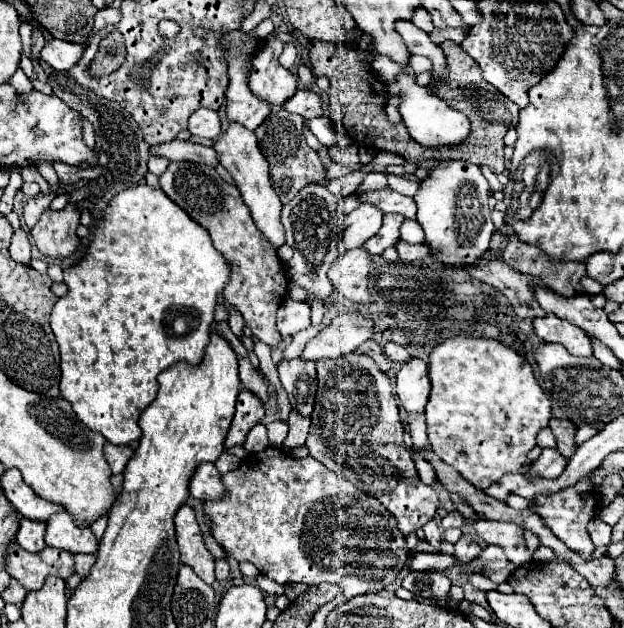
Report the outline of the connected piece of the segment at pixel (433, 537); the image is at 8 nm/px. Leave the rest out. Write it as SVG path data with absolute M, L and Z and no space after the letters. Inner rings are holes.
M431 519L429 523L425 523L425 527L423 527L423 533L425 533L425 539L429 541L429 543L433 543L433 545L439 545L439 541L443 539L441 537L441 527L435 523L435 519Z

